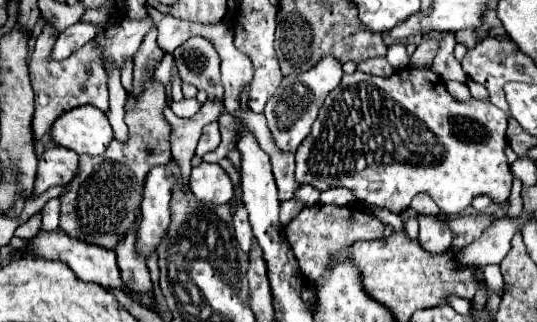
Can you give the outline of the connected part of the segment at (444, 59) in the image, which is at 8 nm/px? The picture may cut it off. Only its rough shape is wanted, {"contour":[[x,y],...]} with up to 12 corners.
{"contour":[[445,34],[433,62],[443,80],[467,84],[469,78],[455,58],[455,38]]}

